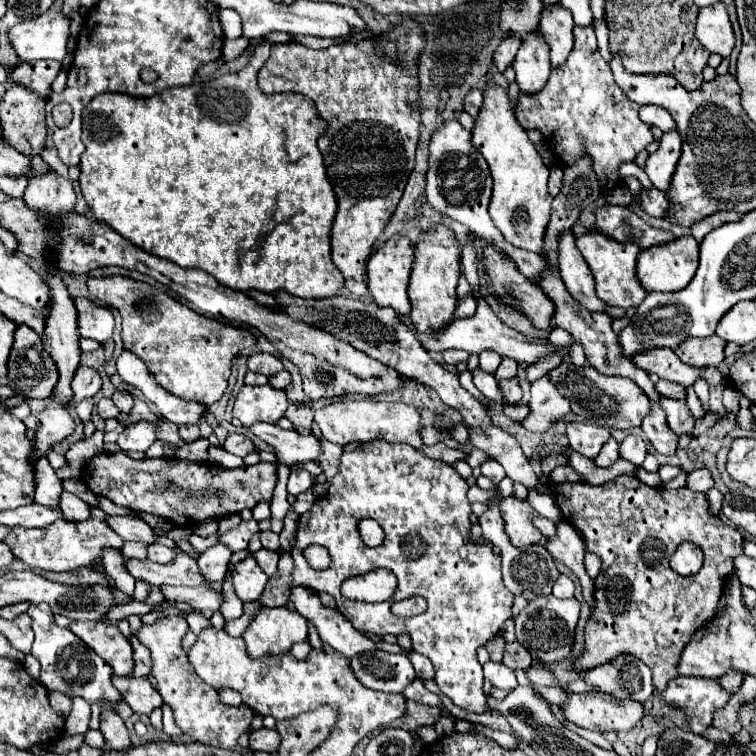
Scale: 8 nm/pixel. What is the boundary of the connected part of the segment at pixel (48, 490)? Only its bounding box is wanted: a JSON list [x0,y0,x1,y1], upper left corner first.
[35,456,63,508]

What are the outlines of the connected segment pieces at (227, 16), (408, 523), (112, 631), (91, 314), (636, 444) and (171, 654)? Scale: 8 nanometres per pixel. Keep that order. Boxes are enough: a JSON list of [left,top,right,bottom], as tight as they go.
[[221,10,241,38],[291,442,513,712],[69,622,133,676],[75,298,115,344],[621,434,647,466],[137,614,255,750]]

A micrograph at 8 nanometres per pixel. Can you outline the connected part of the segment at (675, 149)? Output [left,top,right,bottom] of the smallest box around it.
[645,132,681,192]

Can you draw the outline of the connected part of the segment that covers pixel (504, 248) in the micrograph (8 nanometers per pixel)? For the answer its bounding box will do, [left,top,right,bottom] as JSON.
[425,120,545,282]

